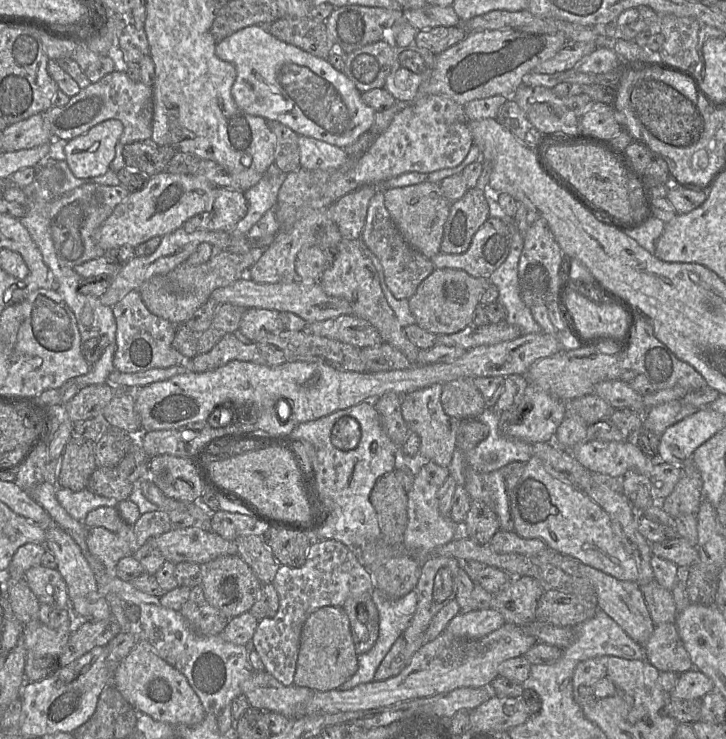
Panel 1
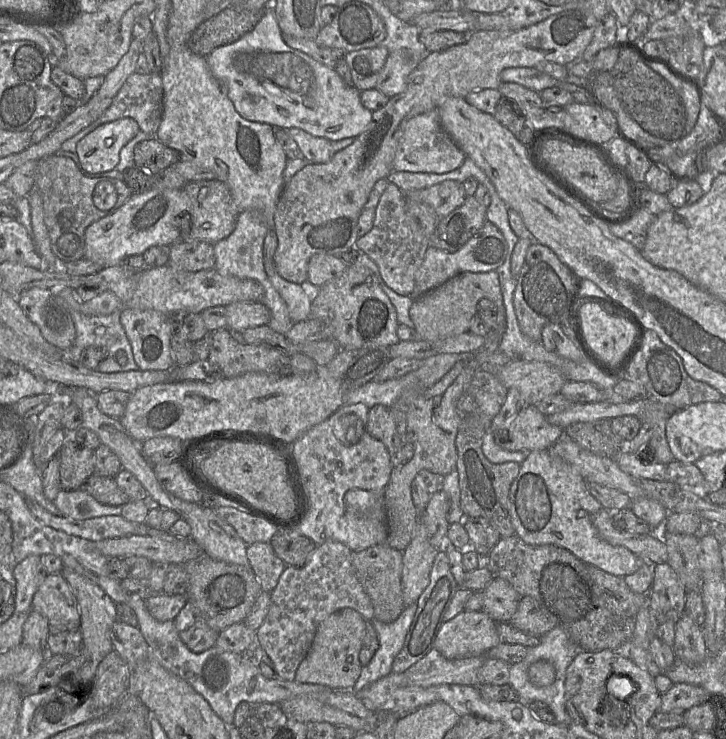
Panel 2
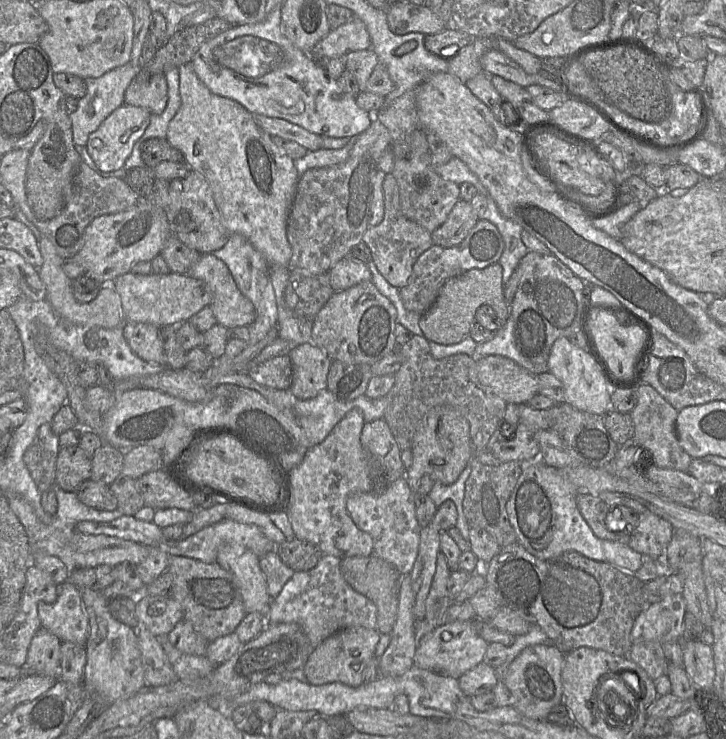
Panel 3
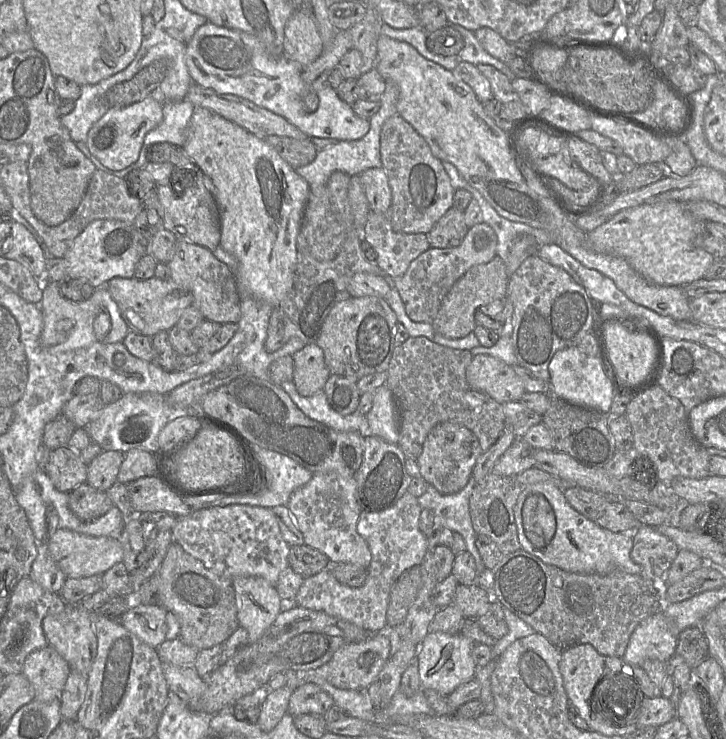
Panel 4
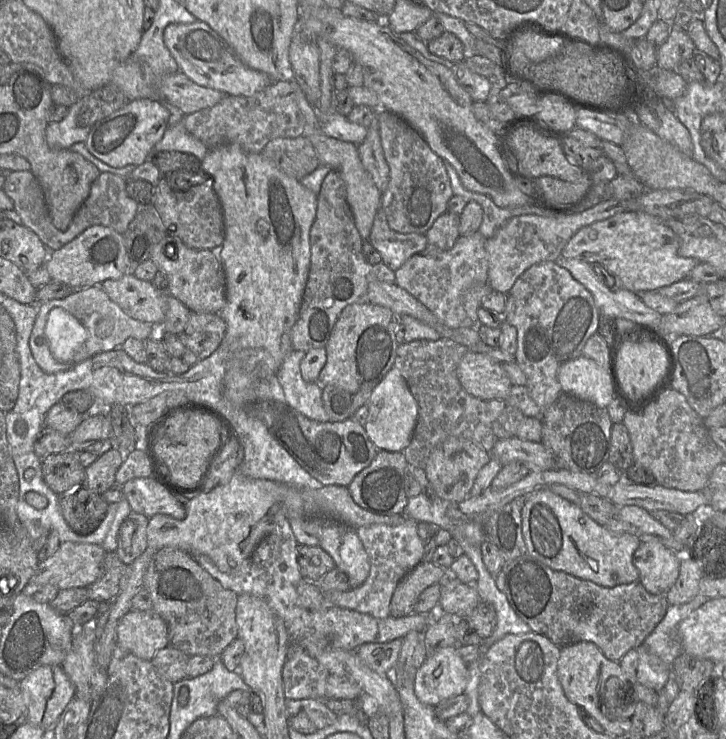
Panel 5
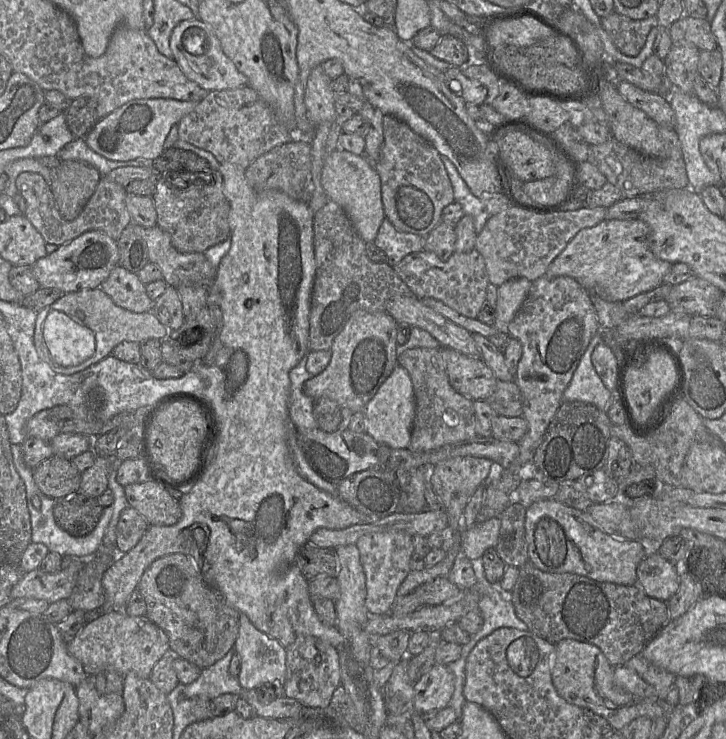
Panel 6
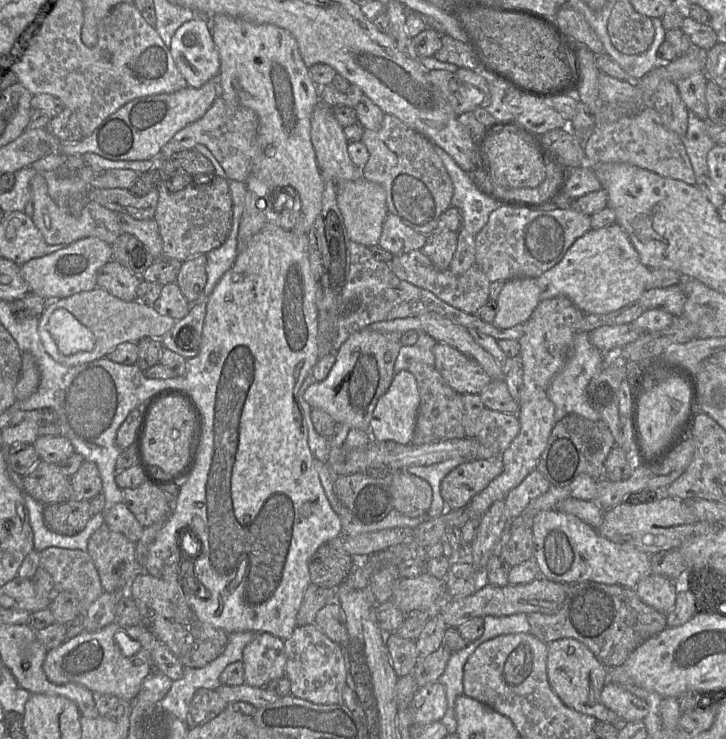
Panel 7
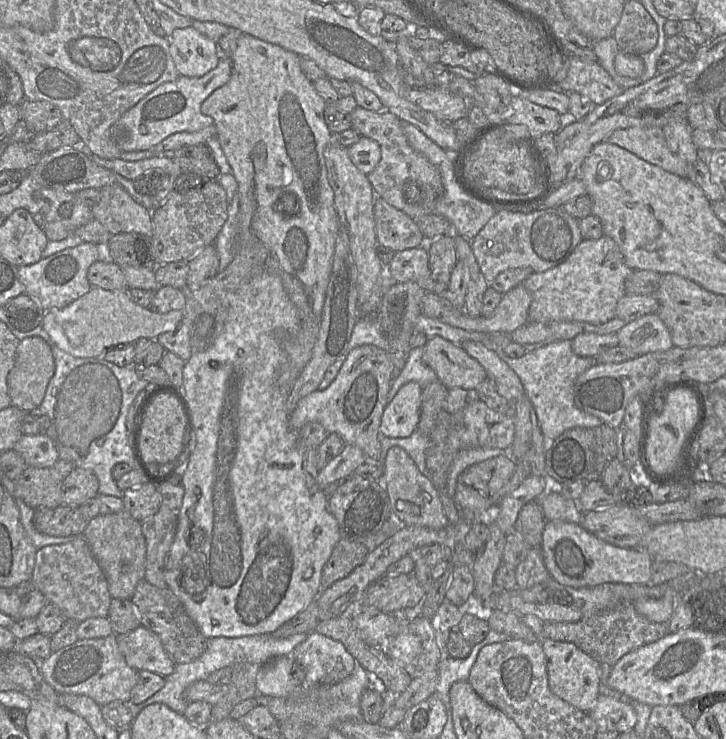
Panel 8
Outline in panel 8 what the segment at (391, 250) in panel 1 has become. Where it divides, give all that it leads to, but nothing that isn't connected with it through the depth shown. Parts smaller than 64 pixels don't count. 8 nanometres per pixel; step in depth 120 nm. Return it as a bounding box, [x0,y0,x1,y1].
[374,197,427,252]

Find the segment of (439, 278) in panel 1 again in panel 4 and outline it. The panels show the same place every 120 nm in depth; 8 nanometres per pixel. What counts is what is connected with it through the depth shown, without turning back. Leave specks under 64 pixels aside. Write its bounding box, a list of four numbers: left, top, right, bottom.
[432,256,509,339]

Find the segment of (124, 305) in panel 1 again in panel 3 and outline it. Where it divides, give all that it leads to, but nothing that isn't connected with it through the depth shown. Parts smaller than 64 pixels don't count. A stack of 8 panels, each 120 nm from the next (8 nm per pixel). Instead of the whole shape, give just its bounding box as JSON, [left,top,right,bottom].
[123,322,164,364]

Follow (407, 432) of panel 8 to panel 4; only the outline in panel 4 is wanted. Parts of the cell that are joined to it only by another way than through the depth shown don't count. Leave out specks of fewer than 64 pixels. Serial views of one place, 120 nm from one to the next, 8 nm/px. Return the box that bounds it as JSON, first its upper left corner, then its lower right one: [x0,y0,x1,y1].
[367,384,399,444]

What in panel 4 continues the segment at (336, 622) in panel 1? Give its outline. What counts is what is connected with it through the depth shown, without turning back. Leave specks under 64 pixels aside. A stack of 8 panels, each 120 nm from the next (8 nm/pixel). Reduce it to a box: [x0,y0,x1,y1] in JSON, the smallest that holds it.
[321,632,391,691]

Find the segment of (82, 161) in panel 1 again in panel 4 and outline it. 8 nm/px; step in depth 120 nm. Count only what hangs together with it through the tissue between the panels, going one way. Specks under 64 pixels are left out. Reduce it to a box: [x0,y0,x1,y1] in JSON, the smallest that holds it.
[86,96,163,170]

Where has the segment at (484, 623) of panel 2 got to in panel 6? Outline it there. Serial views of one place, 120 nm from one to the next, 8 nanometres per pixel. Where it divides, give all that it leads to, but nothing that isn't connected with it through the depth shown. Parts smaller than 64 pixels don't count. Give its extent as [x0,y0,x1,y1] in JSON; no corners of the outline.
[414,664,454,714]

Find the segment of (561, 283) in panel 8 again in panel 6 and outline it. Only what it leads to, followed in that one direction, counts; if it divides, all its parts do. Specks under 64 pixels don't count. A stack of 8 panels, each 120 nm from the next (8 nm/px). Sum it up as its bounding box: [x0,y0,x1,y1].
[546,219,672,302]

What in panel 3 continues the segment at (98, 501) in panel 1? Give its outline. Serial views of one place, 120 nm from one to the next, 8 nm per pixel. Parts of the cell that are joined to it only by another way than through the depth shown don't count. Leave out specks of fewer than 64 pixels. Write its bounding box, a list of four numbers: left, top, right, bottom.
[54,485,124,527]

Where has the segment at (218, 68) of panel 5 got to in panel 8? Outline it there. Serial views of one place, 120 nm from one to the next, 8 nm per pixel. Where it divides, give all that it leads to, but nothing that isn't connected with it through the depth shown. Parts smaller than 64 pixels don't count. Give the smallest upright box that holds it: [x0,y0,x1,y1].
[168,26,221,77]

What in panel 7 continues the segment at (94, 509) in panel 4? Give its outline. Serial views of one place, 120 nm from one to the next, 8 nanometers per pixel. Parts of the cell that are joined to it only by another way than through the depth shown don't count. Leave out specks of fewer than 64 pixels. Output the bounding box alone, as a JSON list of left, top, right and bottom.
[43,498,92,536]

